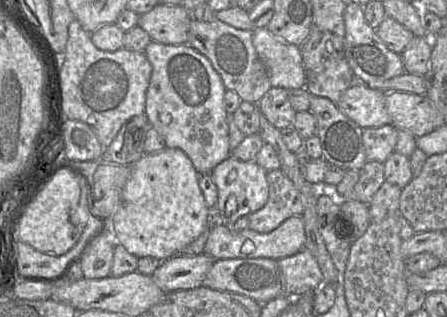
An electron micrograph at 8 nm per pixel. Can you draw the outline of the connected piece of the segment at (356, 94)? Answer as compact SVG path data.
M356 79L354 84L341 94L336 105L343 114L362 128L391 124L385 94Z

